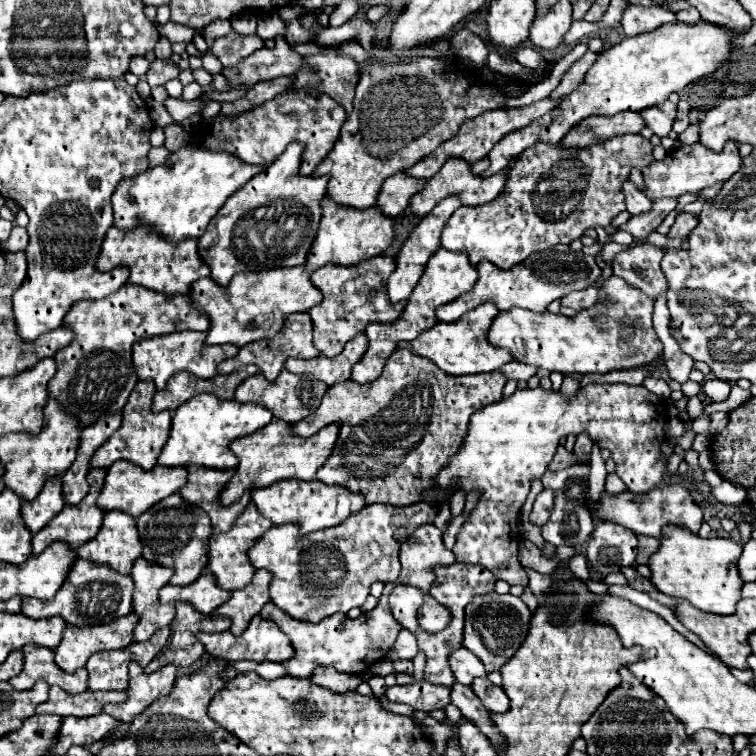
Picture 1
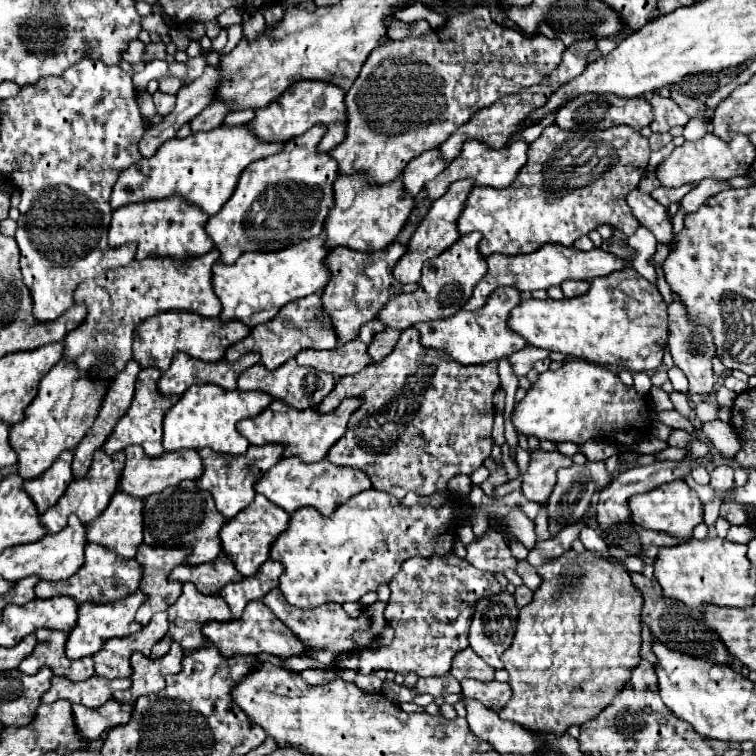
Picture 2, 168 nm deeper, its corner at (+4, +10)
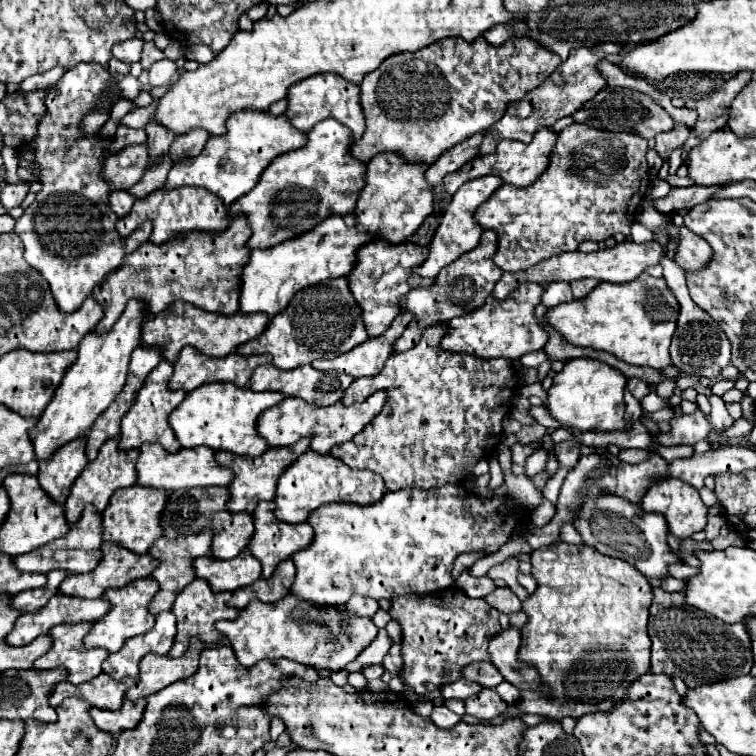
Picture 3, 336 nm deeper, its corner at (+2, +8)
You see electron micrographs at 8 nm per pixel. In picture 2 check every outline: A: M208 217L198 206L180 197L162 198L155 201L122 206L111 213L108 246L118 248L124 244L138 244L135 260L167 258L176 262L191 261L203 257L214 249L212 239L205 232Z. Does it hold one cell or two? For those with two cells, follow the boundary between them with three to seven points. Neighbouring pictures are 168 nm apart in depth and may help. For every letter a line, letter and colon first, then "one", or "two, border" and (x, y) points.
A: one

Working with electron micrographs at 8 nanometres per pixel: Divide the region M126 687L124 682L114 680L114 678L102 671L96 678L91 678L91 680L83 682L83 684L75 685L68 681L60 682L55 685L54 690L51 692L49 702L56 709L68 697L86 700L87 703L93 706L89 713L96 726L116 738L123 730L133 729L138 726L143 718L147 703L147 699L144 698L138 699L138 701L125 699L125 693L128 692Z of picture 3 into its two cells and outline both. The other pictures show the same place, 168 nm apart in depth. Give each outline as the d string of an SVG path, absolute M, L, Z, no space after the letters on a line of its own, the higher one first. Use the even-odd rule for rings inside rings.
M101 672L96 678L91 678L83 684L71 684L63 681L55 685L51 692L49 702L56 709L63 700L68 697L75 697L86 700L95 708L102 710L117 711L125 700L125 693L128 692L126 684Z
M144 698L138 699L138 701L125 699L117 711L93 707L89 710L89 713L98 728L116 738L123 730L133 729L138 726L143 718L146 703L147 699Z

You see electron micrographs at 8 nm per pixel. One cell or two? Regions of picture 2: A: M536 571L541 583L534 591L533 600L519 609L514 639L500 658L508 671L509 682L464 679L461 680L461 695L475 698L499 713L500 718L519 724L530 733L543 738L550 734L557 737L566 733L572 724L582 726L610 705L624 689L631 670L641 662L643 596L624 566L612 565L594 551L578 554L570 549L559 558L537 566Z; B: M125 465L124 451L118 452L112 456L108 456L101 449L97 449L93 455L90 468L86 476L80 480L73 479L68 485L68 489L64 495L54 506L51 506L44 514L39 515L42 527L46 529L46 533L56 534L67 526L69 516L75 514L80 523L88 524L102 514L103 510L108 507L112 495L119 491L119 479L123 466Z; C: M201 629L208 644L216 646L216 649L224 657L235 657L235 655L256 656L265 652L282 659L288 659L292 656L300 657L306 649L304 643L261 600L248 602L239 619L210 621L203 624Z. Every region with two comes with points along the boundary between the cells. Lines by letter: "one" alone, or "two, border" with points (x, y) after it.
A: two, border (507, 683), (512, 690), (512, 696), (499, 712)
B: one
C: one

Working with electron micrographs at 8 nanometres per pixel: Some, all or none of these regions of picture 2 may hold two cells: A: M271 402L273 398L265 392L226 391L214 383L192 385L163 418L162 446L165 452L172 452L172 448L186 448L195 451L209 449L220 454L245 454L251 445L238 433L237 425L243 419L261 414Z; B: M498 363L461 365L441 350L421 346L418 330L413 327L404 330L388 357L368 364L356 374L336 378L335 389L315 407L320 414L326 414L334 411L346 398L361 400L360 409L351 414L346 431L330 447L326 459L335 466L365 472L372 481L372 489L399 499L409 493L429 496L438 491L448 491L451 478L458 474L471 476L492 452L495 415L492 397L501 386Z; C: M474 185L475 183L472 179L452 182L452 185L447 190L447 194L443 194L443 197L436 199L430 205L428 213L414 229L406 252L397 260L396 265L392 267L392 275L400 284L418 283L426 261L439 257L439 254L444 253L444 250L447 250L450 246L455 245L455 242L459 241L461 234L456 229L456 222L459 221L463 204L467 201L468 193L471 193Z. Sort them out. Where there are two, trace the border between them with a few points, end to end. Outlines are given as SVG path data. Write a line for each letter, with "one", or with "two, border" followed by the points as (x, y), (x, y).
A: one
B: one
C: one

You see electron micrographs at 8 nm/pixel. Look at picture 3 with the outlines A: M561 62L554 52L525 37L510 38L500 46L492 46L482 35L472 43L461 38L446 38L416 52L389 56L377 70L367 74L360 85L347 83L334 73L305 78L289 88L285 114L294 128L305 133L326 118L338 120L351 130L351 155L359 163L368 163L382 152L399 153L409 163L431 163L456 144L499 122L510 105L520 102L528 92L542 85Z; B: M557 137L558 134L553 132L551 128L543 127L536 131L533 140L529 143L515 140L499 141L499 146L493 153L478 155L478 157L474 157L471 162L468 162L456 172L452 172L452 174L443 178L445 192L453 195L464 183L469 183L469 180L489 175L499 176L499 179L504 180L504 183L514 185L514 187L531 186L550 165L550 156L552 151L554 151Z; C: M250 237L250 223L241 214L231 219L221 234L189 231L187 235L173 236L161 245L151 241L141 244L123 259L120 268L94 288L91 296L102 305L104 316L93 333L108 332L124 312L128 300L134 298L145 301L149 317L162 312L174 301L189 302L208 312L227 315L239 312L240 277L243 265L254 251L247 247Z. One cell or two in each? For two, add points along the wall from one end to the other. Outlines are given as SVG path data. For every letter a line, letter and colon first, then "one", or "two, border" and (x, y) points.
A: two, border (359, 85), (365, 129), (363, 134), (353, 141)
B: one
C: one

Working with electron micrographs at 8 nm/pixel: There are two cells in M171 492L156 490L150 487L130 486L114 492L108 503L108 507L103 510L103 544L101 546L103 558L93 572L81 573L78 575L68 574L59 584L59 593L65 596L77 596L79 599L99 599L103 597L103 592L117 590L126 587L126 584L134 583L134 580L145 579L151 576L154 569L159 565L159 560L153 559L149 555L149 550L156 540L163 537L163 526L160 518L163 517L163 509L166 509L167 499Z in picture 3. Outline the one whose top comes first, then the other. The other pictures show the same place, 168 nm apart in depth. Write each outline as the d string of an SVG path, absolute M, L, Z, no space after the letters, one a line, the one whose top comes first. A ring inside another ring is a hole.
M137 484L114 492L108 507L101 512L103 517L103 541L120 544L120 546L131 550L135 554L149 553L154 542L163 537L163 526L160 518L163 517L163 509L166 509L170 494L169 491L139 487Z
M103 541L101 549L103 558L99 561L97 568L93 572L78 575L68 574L59 584L59 593L65 596L77 596L79 599L99 599L103 597L103 592L117 590L126 587L126 584L134 583L134 580L151 576L159 565L159 560L153 559L149 553L135 554L120 544Z

